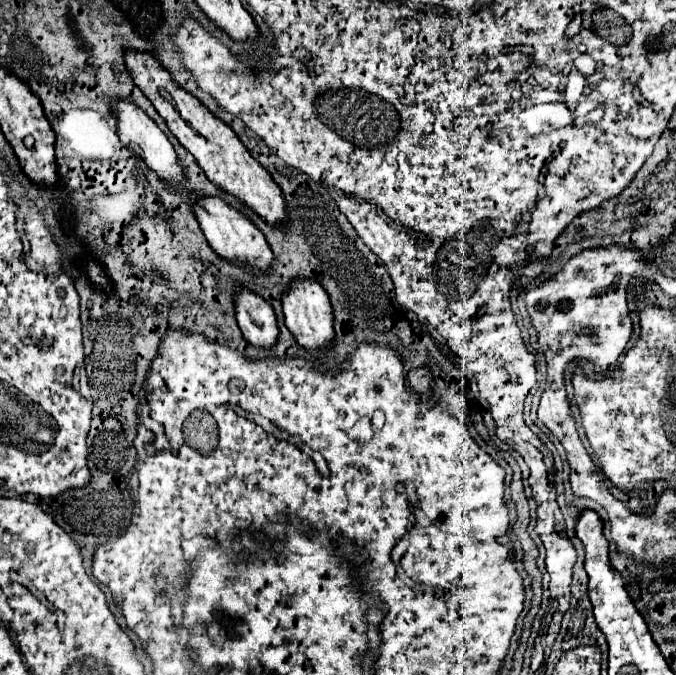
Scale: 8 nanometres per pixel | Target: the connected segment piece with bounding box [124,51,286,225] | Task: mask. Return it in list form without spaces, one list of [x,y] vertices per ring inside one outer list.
[[[126,51],[124,55],[126,71],[130,73],[132,81],[138,85],[138,89],[152,101],[154,109],[160,117],[164,117],[168,129],[172,135],[180,141],[182,147],[186,147],[198,165],[204,169],[206,177],[222,187],[224,191],[236,195],[240,201],[244,201],[250,209],[254,209],[266,223],[286,223],[286,207],[280,187],[270,179],[268,171],[248,153],[248,149],[242,145],[242,141],[236,137],[236,133],[218,117],[214,117],[208,107],[204,107],[194,95],[190,95],[186,89],[182,89],[172,75],[160,65],[160,61],[148,53],[148,51]]]

